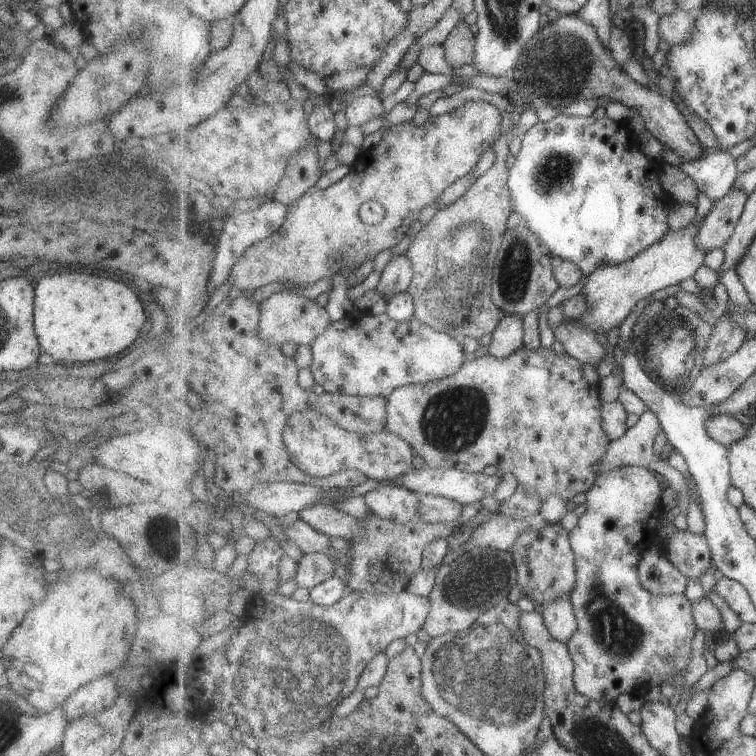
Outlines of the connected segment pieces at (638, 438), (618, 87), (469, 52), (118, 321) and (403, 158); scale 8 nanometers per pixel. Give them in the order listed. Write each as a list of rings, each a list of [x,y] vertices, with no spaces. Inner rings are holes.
[[[647,410],[643,415],[640,416],[640,419],[632,428],[629,427],[628,431],[620,438],[615,439],[610,442],[607,455],[604,456],[604,459],[600,460],[600,463],[596,466],[595,472],[597,474],[606,473],[612,471],[613,469],[624,467],[624,466],[641,466],[644,468],[649,468],[653,473],[658,474],[661,479],[669,478],[669,480],[673,480],[673,486],[675,488],[681,488],[681,492],[687,492],[687,483],[688,480],[683,478],[683,474],[675,470],[668,465],[668,462],[657,458],[655,456],[655,448],[653,448],[653,444],[655,444],[655,438],[657,438],[657,434],[662,429],[662,423],[657,416],[657,412],[653,412],[653,410]]]
[[[560,15],[558,19],[543,27],[533,38],[526,44],[520,59],[517,61],[516,67],[513,69],[517,82],[525,81],[525,92],[539,96],[541,100],[545,100],[547,104],[556,107],[558,110],[569,106],[571,102],[579,102],[579,100],[587,100],[588,98],[605,98],[611,101],[617,101],[632,108],[646,122],[646,129],[654,136],[657,136],[664,146],[669,146],[679,156],[683,156],[686,160],[699,160],[706,156],[705,149],[691,125],[688,124],[684,113],[677,108],[677,104],[673,102],[672,97],[666,98],[665,94],[649,89],[641,81],[636,81],[629,75],[624,67],[615,63],[615,58],[611,54],[609,48],[605,48],[605,44],[601,42],[597,30],[589,23],[584,22],[577,15]]]
[[[459,20],[444,41],[445,58],[453,68],[474,64],[476,60],[477,37],[469,23]]]
[[[64,270],[64,272],[55,272],[55,274],[47,274],[43,278],[39,278],[39,281],[34,281],[34,297],[32,300],[32,321],[34,326],[34,333],[38,340],[40,350],[46,352],[56,362],[56,368],[62,368],[72,362],[100,362],[105,361],[109,356],[115,356],[119,354],[121,350],[125,350],[133,340],[138,337],[143,337],[147,326],[143,326],[145,322],[145,314],[143,314],[143,306],[141,301],[135,295],[135,292],[129,287],[123,284],[123,282],[117,282],[117,280],[110,280],[101,276],[96,276],[92,273],[75,272],[75,270]]]
[[[466,101],[450,112],[429,116],[421,127],[406,120],[391,126],[383,133],[377,145],[360,151],[350,171],[340,181],[323,190],[312,186],[301,198],[291,203],[283,226],[243,253],[232,270],[229,280],[231,286],[242,292],[257,290],[271,282],[291,282],[307,288],[321,278],[332,277],[341,267],[352,272],[368,258],[375,258],[386,248],[397,246],[409,232],[411,224],[419,218],[421,210],[437,201],[446,188],[471,172],[479,164],[484,152],[500,139],[503,132],[501,111],[486,101]],[[367,200],[376,200],[382,204],[385,216],[379,224],[367,225],[359,218],[359,208]]]

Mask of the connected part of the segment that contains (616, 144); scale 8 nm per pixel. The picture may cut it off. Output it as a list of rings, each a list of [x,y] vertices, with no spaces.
[[[559,112],[550,121],[533,125],[524,134],[515,158],[508,178],[514,210],[522,221],[527,218],[531,230],[550,250],[551,256],[573,261],[583,269],[585,276],[593,274],[599,267],[633,260],[668,235],[667,214],[678,202],[659,182],[666,164],[642,152],[628,121],[616,121],[607,115],[595,119],[593,116],[578,117]]]

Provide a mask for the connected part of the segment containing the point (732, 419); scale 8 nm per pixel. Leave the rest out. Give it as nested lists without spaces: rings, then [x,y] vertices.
[[[719,414],[708,418],[706,426],[709,436],[727,448],[743,440],[749,434],[750,427],[746,421],[732,414]]]

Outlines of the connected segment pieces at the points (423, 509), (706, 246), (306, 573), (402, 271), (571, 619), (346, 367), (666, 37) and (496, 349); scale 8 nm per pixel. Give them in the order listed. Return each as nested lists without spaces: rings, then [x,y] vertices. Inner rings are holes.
[[[422,495],[418,516],[426,523],[450,523],[459,519],[463,512],[463,503],[435,495]]]
[[[733,188],[727,196],[714,202],[713,209],[701,224],[696,242],[705,252],[724,248],[739,225],[749,196]]]
[[[309,553],[301,556],[300,574],[297,575],[297,586],[311,590],[319,583],[335,576],[332,557],[324,553]]]
[[[404,252],[389,261],[381,272],[377,289],[389,302],[395,295],[407,291],[413,278],[414,264]]]
[[[553,600],[544,606],[543,615],[551,634],[562,643],[568,644],[578,627],[572,600]]]
[[[386,312],[380,315],[374,315],[373,313],[353,313],[347,317],[343,317],[341,320],[333,321],[327,331],[321,336],[317,337],[317,340],[312,344],[314,352],[314,361],[310,366],[314,372],[316,382],[325,388],[327,393],[343,393],[344,395],[355,395],[356,397],[385,397],[388,399],[396,388],[412,385],[417,383],[428,383],[429,381],[438,381],[453,376],[456,372],[460,371],[460,368],[466,363],[467,353],[463,351],[460,337],[452,336],[445,332],[442,328],[436,329],[435,327],[425,324],[419,317],[413,316],[412,319],[397,322],[393,320],[392,316],[389,316]]]
[[[679,9],[673,14],[660,17],[658,30],[660,39],[666,41],[671,47],[689,42],[695,30],[697,30],[695,13]]]
[[[505,314],[493,332],[488,352],[497,358],[510,357],[523,346],[523,316]]]

